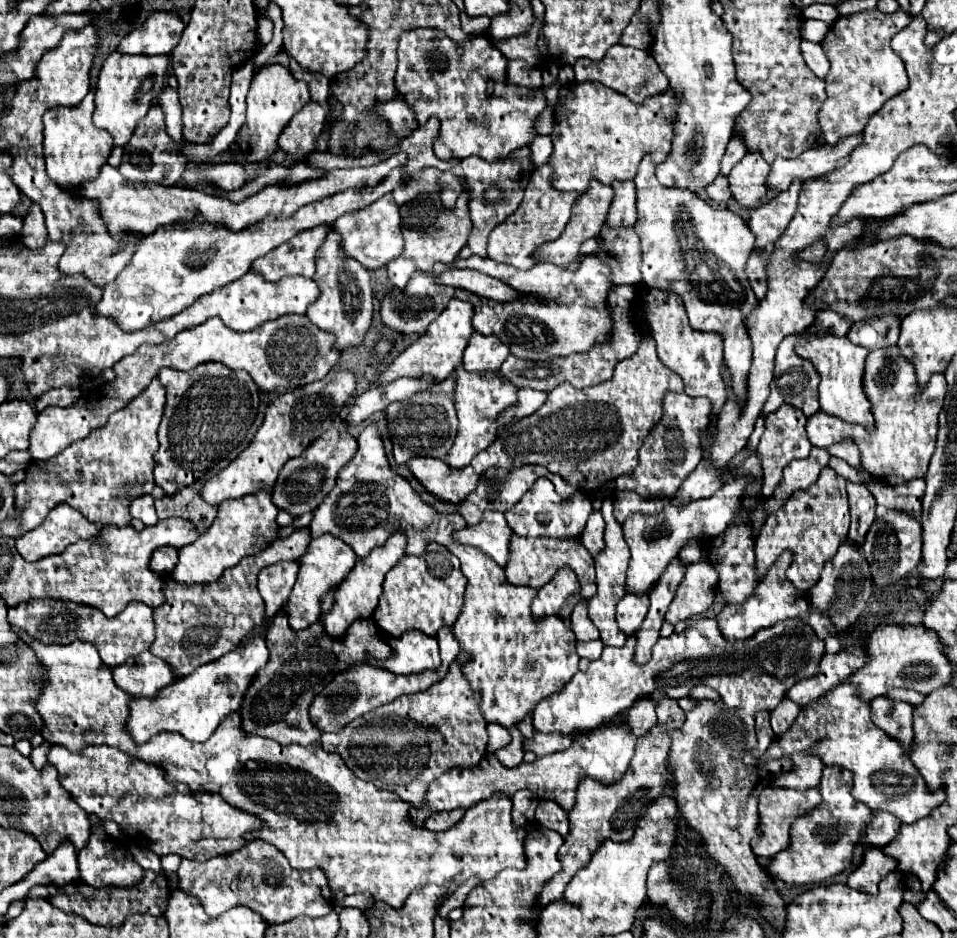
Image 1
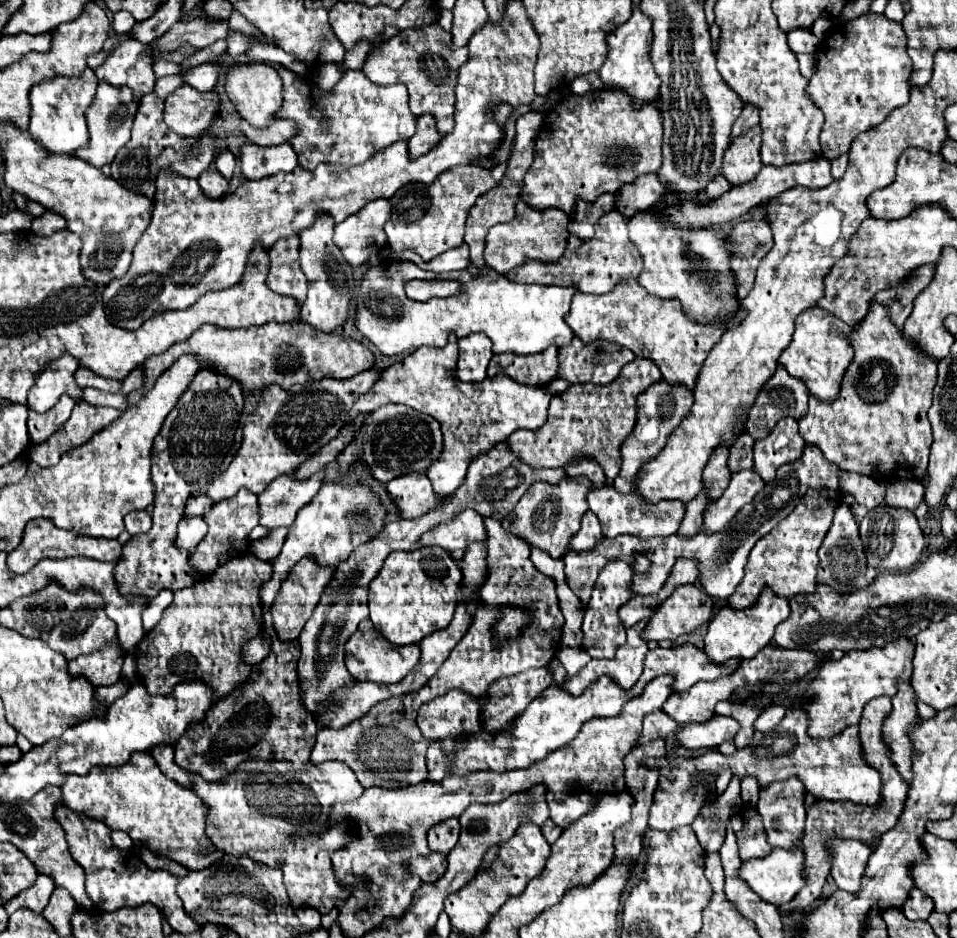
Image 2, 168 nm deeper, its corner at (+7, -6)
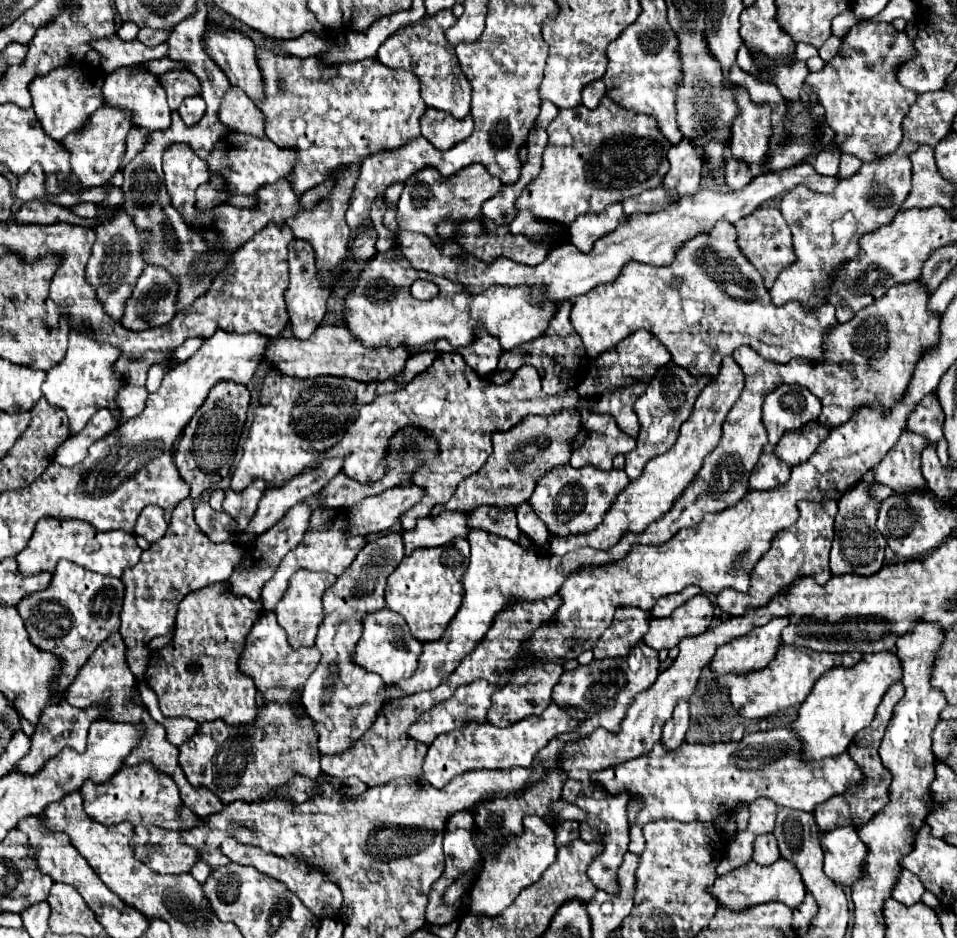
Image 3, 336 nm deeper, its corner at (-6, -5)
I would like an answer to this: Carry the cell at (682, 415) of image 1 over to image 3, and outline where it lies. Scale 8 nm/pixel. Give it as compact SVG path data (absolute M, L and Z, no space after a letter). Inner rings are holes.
M668 362L666 366L656 370L648 390L638 398L634 406L640 418L640 436L636 440L636 448L626 454L624 472L628 474L630 480L636 480L640 476L644 464L650 458L668 452L668 448L676 442L682 422L692 414L694 402L706 384L708 384L708 378L692 378L692 374L688 374L686 370L680 370L680 366L676 366L674 362Z

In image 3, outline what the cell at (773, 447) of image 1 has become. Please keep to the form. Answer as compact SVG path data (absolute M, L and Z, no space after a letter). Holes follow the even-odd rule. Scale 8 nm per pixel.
M808 422L808 426L784 434L784 438L780 438L780 442L776 444L774 454L788 466L798 466L814 454L814 450L828 436L828 432L830 430L826 426L820 426L818 422Z

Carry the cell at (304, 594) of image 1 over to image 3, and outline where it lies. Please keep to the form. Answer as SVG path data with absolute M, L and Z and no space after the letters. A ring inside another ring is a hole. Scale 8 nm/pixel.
M300 570L290 578L288 594L284 594L284 598L280 600L280 606L276 606L276 616L278 616L278 624L286 630L288 642L294 650L298 650L302 646L314 646L316 630L318 630L318 626L324 618L322 596L328 590L328 586L332 586L332 576L330 574Z

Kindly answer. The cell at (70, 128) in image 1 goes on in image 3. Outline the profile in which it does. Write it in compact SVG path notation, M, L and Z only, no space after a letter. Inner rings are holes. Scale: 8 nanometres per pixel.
M64 66L60 70L52 70L52 74L44 78L36 78L30 86L30 94L34 100L34 112L48 136L54 140L64 140L72 132L84 130L92 112L104 104L102 100L102 84L104 84L104 70L100 68L76 68Z

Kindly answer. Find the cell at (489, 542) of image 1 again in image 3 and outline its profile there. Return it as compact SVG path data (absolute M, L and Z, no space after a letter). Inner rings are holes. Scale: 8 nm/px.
M442 512L438 518L420 518L414 530L404 532L406 554L412 554L418 548L434 548L454 542L456 538L468 538L468 512Z

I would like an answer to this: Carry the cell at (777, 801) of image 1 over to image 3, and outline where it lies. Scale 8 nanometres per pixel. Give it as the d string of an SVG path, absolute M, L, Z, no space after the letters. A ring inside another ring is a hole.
M760 834L756 840L754 840L754 852L752 852L752 860L762 864L762 866L768 866L772 862L776 862L780 858L780 850L776 846L776 838L774 834Z

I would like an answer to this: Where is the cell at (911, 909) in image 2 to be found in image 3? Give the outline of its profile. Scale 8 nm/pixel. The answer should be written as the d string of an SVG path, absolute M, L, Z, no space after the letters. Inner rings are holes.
M908 870L900 872L900 882L896 884L896 894L894 898L898 902L902 902L904 906L912 906L916 902L922 902L926 888L922 886L920 878L916 878L916 874L910 874Z

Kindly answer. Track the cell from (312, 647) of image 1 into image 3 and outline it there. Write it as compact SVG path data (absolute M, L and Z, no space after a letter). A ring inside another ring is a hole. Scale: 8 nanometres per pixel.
M300 696L292 702L264 702L256 710L252 724L228 726L224 720L212 720L198 726L196 734L180 746L180 766L192 786L206 786L220 794L224 804L234 800L260 802L294 774L316 780L320 770L318 734L312 718L302 712Z

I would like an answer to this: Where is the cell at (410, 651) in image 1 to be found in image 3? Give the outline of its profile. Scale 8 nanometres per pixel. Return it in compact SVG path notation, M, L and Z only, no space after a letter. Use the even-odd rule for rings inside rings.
M378 610L376 614L368 614L364 618L364 632L354 650L354 662L360 664L368 672L376 672L390 686L404 678L410 678L416 672L418 658L422 654L422 644L408 634L408 626L400 614L392 614L392 610Z

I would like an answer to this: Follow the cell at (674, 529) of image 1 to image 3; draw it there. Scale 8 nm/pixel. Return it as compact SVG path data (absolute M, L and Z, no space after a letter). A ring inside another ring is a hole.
M762 454L750 474L748 490L774 490L790 478L790 466L784 466L774 454Z

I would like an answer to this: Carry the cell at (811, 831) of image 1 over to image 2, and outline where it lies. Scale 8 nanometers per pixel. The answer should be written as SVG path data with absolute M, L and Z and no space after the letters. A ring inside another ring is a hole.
M773 849L767 857L763 859L749 859L749 861L743 861L741 867L739 867L739 879L743 879L747 883L747 887L751 891L755 891L763 901L779 907L783 903L789 903L797 893L799 889L805 885L805 879L801 877L801 871L803 871L803 861L805 861L805 855L803 855L803 849L791 849L791 851L785 851L785 849Z

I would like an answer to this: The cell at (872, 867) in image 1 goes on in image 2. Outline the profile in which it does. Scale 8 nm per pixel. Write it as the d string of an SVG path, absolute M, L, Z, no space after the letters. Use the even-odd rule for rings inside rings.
M829 839L827 851L831 859L831 877L839 889L855 893L859 891L861 875L865 873L871 849L865 843L853 839Z

